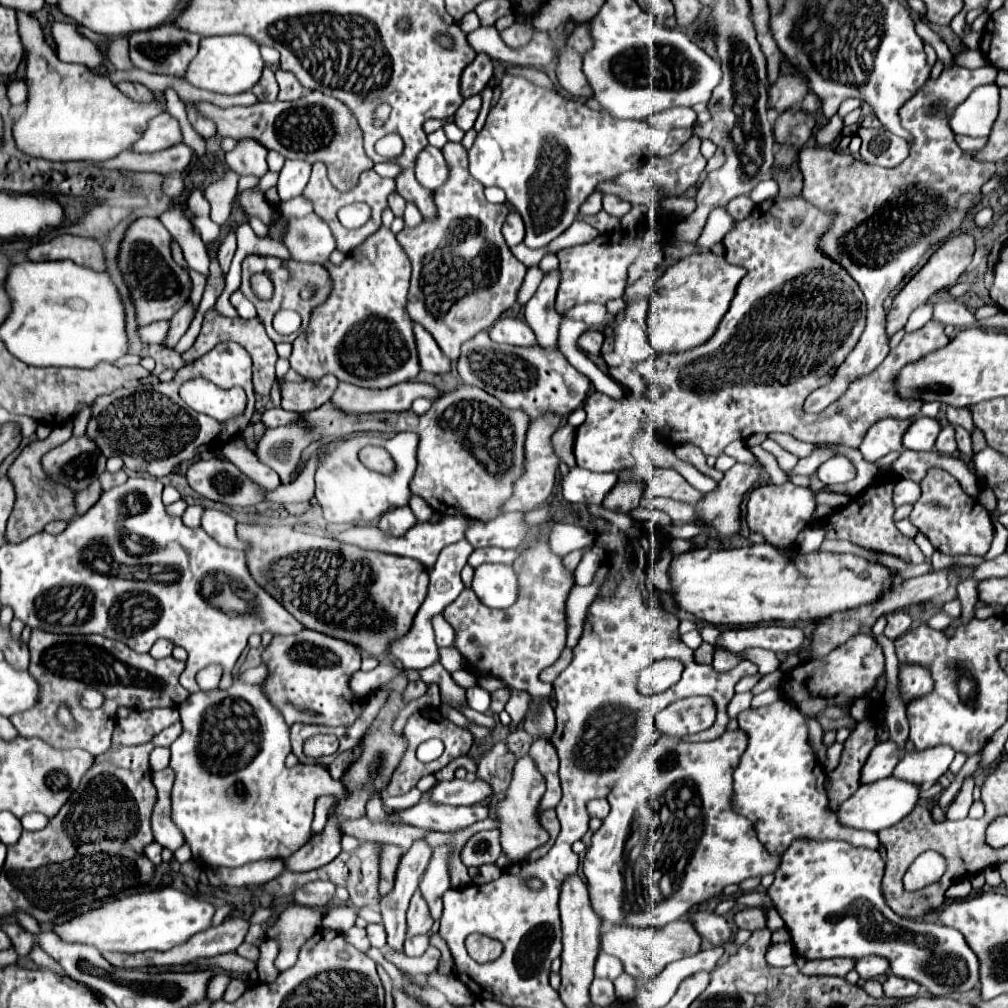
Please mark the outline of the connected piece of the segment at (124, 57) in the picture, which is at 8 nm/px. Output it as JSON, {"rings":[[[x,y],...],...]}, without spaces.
{"rings":[[[116,37],[108,43],[108,61],[114,65],[114,69],[134,69],[132,61],[128,59],[128,41],[124,37]]]}

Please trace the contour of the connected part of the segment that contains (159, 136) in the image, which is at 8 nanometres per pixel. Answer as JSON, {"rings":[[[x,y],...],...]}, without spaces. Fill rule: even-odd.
{"rings":[[[160,113],[156,115],[156,119],[148,121],[148,131],[144,131],[144,135],[136,143],[132,143],[132,151],[154,153],[168,149],[180,141],[182,141],[182,133],[178,121],[170,113]]]}

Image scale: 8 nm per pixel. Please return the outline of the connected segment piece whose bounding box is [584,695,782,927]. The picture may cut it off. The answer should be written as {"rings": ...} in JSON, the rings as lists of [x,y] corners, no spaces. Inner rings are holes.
{"rings":[[[688,697],[670,703],[656,715],[656,725],[664,733],[646,755],[614,785],[608,795],[610,815],[592,835],[592,843],[584,857],[584,875],[592,899],[592,909],[604,923],[628,927],[664,927],[682,919],[694,905],[722,893],[730,883],[748,877],[764,877],[780,865],[780,855],[768,855],[758,841],[748,819],[732,811],[732,771],[746,749],[742,731],[726,731],[720,739],[706,743],[684,743],[682,737],[712,727],[716,705],[708,697]]]}

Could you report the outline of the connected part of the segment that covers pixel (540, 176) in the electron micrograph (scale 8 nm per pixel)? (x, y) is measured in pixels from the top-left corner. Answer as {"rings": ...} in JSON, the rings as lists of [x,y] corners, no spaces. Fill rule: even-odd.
{"rings":[[[504,75],[500,81],[502,97],[498,105],[488,113],[484,129],[478,133],[474,145],[468,151],[470,173],[482,185],[496,185],[504,189],[508,203],[522,215],[526,225],[524,243],[528,247],[546,247],[558,235],[562,235],[578,215],[578,207],[604,179],[616,177],[624,171],[638,169],[652,155],[648,149],[646,121],[624,121],[610,113],[594,111],[582,101],[564,99],[562,95],[536,87],[524,77]]]}

